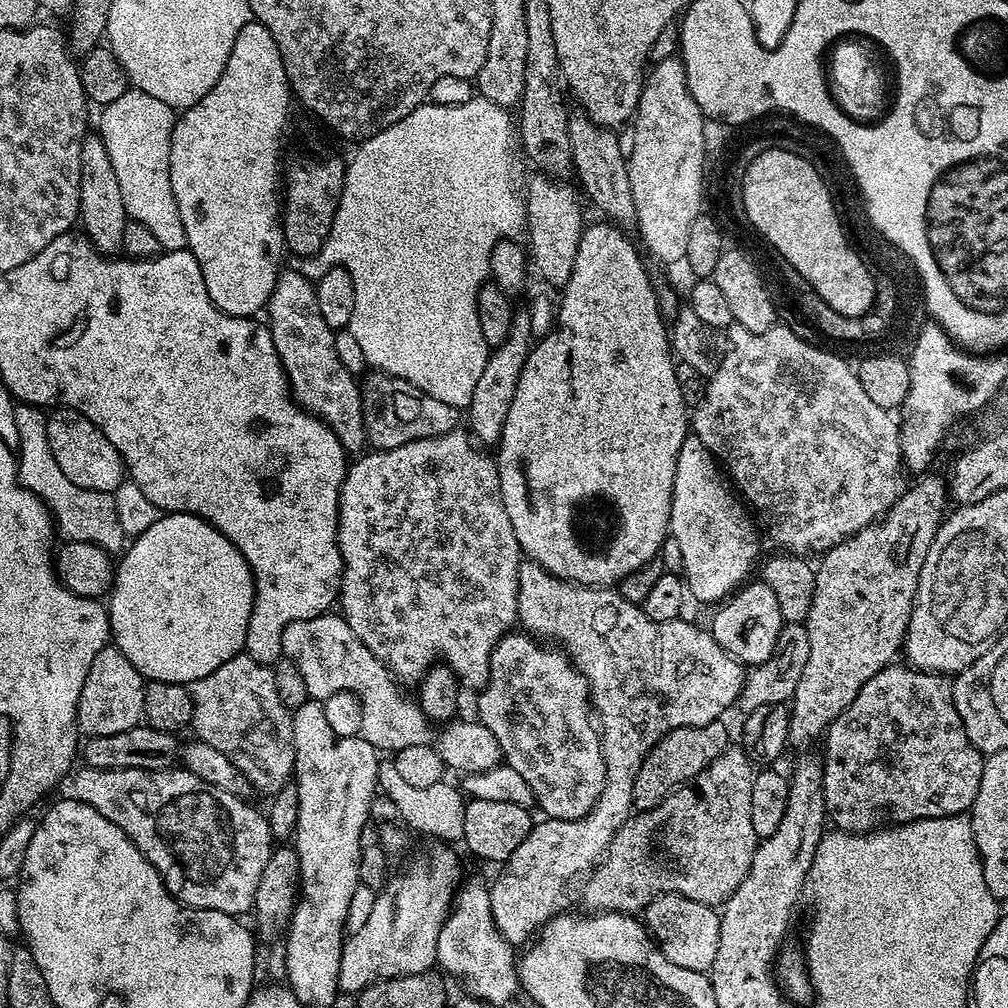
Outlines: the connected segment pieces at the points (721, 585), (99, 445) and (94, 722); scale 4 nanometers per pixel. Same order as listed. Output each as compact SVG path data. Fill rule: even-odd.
M689 434L680 442L680 453L678 462L674 465L672 479L674 480L674 490L672 491L672 510L668 528L671 539L676 540L682 550L684 583L691 599L693 596L694 599L701 600L704 604L713 603L712 605L715 605L731 596L745 583L744 575L751 570L752 563L755 562L756 555L760 552L761 533L758 531L745 501L737 495L733 485L726 479L716 457L695 434Z
M60 406L53 412L56 413L48 416L46 434L50 438L54 462L58 462L62 474L66 474L66 478L70 478L74 486L82 486L95 492L115 493L116 487L125 483L126 469L118 450L110 446L110 438L106 438L106 434L102 434L102 430L98 430L98 426L90 422L90 418L74 411L73 408Z
M109 646L101 650L86 674L86 686L78 698L76 722L79 731L85 737L102 734L118 734L121 730L130 730L141 723L144 714L144 685L146 681L140 671L128 661L120 649Z

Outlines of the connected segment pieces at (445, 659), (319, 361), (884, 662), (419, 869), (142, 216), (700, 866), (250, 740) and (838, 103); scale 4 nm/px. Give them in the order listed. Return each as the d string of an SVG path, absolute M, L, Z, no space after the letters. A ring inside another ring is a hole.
M457 430L414 442L406 442L406 446L368 450L351 461L340 487L338 542L344 559L344 577L340 579L338 608L344 621L350 626L350 630L354 630L354 634L362 642L362 646L366 646L370 654L377 656L397 681L418 682L433 664L440 661L452 669L452 673L456 675L461 685L479 690L488 680L492 651L496 643L513 631L520 614L518 574L522 563L522 553L518 538L514 534L510 514L506 514L504 494L500 486L495 459L489 453L487 456L486 453L479 452L479 450L484 450L478 447L477 441L467 431L464 431L465 433L463 431Z
M298 270L281 271L268 299L267 316L266 327L272 333L272 341L288 375L288 387L296 403L328 425L342 442L345 453L363 453L368 431L364 428L362 388L357 377L352 376L338 358L338 350L334 347L336 332L326 326L326 318L322 318L315 283Z
M924 474L919 477L920 480L916 485L905 487L904 492L894 502L894 506L885 512L883 516L874 524L869 524L868 527L863 528L862 531L857 532L855 536L849 536L843 540L842 543L836 544L834 547L829 548L828 551L823 553L819 559L820 564L817 563L815 574L815 590L814 600L811 602L810 614L807 615L805 620L805 628L809 635L810 643L810 659L806 661L806 666L802 670L802 678L798 678L798 686L794 690L792 699L790 701L790 730L788 731L789 745L794 749L800 748L803 744L811 742L815 736L821 737L834 722L836 718L847 710L850 702L854 702L854 698L862 690L862 686L866 684L874 676L886 668L901 651L904 643L904 636L908 632L908 624L912 620L912 607L916 601L916 591L918 590L918 582L922 574L922 562L926 562L926 554L930 550L930 546L934 542L934 538L938 534L941 524L944 522L946 509L950 504L950 492L946 487L946 480L940 476L932 476L933 474Z
M436 852L425 864L412 864L377 895L370 918L345 939L340 963L340 992L359 994L368 984L429 971L436 964L438 934L452 911L460 868L450 852Z
M135 90L103 105L101 112L104 113L100 116L98 132L104 137L110 162L118 173L118 186L122 186L122 202L126 202L129 217L146 226L146 230L158 238L164 252L187 249L186 230L170 186L170 142L177 113L166 106L166 102L158 102L158 98L150 98L150 94Z
M729 746L661 804L629 816L614 834L604 859L583 881L585 909L640 914L654 898L668 892L723 905L742 886L756 853L758 838L750 822L753 777L754 765L743 748Z
M241 654L218 666L214 674L195 680L190 691L194 702L190 728L196 731L195 739L224 752L236 768L246 766L248 756L244 754L250 754L250 746L270 738L270 704L278 698L274 696L278 686L274 686L272 668Z
M856 40L856 44L828 44L826 49L826 79L830 102L838 110L851 110L852 114L870 114L879 109L883 100L889 101L898 84L898 66L889 60L888 51L881 44L870 40Z

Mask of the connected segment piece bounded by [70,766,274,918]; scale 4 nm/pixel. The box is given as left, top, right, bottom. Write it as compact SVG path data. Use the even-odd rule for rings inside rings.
M80 766L71 773L72 780L71 795L75 799L81 800L86 806L94 806L102 818L110 818L114 826L118 826L125 834L131 838L132 844L138 846L138 850L145 858L149 860L158 870L158 874L164 879L164 885L168 887L168 892L174 899L190 908L209 908L218 910L222 914L243 917L243 912L251 913L256 902L256 891L258 890L258 881L262 879L262 869L266 867L266 862L270 858L274 841L270 834L268 817L263 811L251 808L248 804L243 804L241 797L234 793L227 792L225 789L213 788L196 777L192 772L185 770L165 770L163 772L151 772L150 770L94 770L87 766Z

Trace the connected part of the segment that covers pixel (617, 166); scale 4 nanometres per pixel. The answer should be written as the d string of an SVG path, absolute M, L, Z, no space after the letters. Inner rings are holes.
M583 114L568 117L570 146L572 147L572 167L574 175L580 179L578 188L581 193L600 212L605 212L607 219L617 226L636 224L634 195L628 177L626 152L620 149L617 133L611 128L603 128Z

